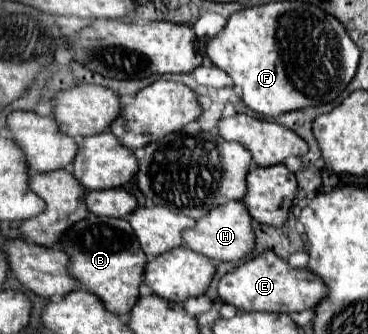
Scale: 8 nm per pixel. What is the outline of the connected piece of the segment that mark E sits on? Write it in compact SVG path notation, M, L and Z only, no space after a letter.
M264 251L250 261L242 263L234 271L222 275L218 281L218 297L234 305L238 311L268 311L268 313L292 313L312 309L322 301L326 293L324 283L306 269L294 269L272 251Z

